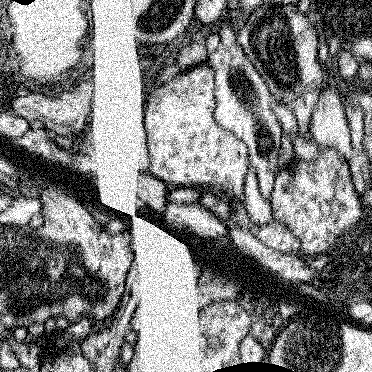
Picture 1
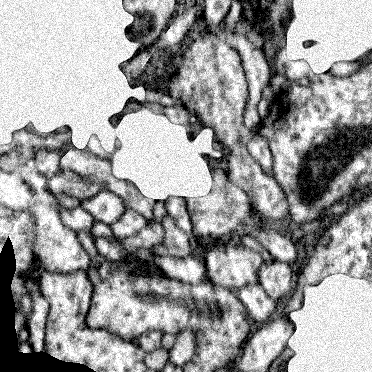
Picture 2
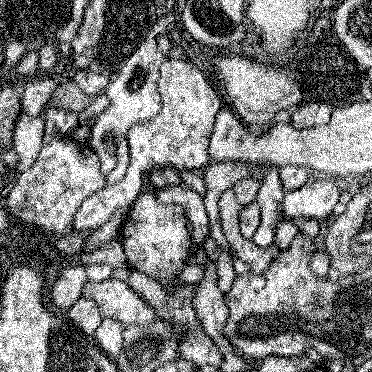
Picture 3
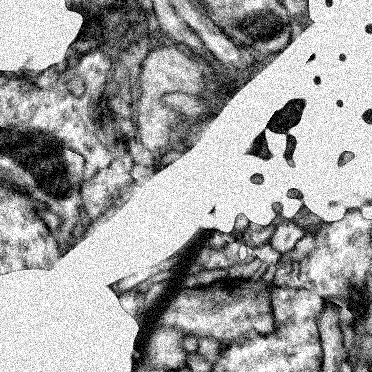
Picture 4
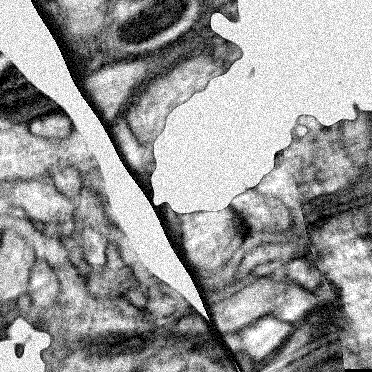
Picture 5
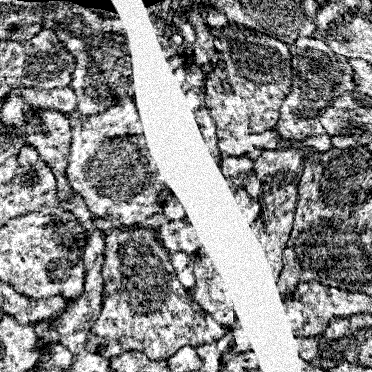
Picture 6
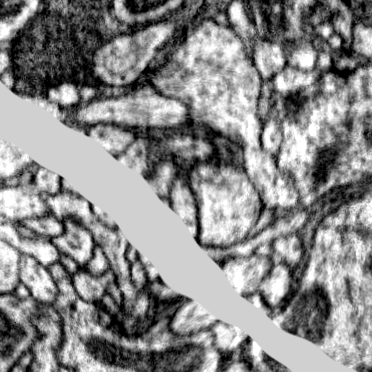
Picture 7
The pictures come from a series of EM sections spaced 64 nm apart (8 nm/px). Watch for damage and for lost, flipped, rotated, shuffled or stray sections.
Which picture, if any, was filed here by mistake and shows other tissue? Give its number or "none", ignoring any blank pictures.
6

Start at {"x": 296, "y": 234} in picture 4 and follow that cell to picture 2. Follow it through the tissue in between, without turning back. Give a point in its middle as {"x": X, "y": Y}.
{"x": 109, "y": 207}

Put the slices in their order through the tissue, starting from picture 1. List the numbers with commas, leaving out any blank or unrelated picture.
1, 3, 5, 7, 2, 4

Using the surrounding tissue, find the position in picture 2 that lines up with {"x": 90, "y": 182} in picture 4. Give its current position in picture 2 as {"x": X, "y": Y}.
{"x": 271, "y": 186}

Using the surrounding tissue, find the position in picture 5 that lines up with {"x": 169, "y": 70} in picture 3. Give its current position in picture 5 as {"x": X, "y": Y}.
{"x": 199, "y": 72}

